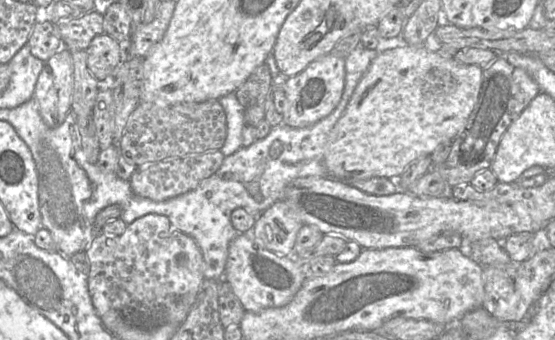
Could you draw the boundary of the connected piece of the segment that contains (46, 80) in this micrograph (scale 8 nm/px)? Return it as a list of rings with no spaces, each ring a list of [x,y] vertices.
[[[63,46],[45,62],[34,91],[40,115],[48,127],[56,128],[64,122],[67,114],[71,111],[72,91],[73,58],[71,51]]]

